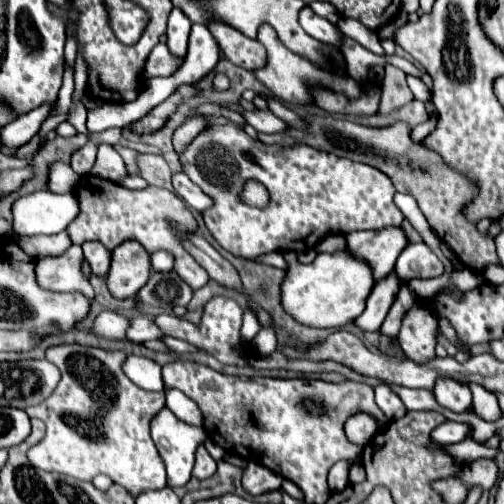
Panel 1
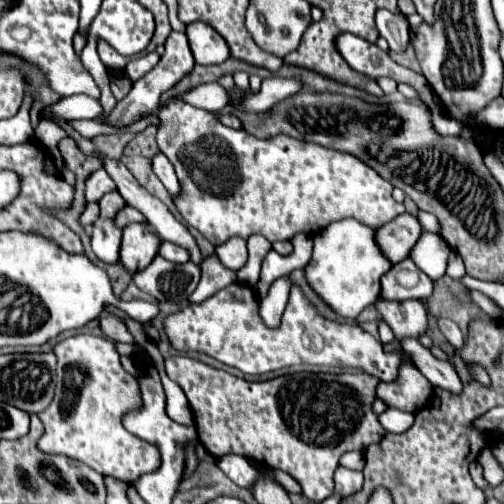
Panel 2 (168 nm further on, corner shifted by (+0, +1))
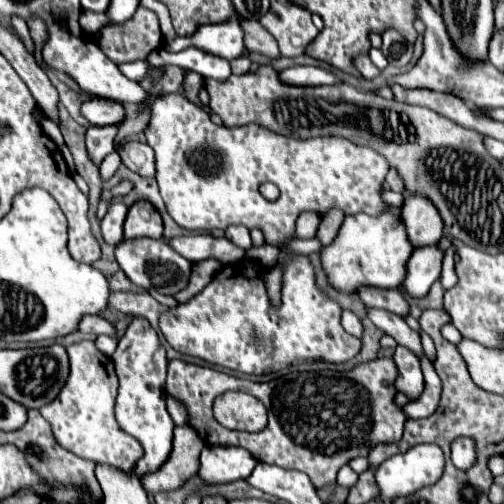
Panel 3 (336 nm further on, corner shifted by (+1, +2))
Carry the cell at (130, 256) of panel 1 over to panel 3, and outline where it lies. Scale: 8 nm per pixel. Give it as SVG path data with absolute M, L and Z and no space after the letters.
M136 202L130 206L124 222L124 240L134 238L162 238L162 218L148 202Z

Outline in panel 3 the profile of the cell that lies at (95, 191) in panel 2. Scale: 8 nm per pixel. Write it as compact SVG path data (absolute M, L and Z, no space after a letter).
M116 151L106 156L99 166L99 173L102 182L106 182L106 180L110 179L120 165L121 159Z

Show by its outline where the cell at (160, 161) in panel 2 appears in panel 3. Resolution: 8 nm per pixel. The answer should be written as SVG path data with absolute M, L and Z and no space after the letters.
M126 142L122 148L118 148L118 154L122 162L134 170L140 176L154 178L156 176L156 162L154 162L154 150L148 144L140 142Z

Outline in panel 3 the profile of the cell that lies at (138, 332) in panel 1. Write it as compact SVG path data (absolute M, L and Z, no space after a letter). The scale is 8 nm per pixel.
M84 316L80 326L78 326L80 332L88 332L88 334L94 334L94 336L100 336L100 334L106 334L110 338L116 338L116 328L112 322L104 320L102 316Z

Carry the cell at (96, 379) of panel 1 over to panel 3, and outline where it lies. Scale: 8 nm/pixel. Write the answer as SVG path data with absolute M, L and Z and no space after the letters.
M92 340L66 346L66 352L70 360L70 376L56 400L42 406L40 414L52 426L52 434L62 448L96 464L108 464L122 472L132 472L136 462L144 456L144 450L142 444L120 430L114 420L114 400L118 394L114 362L100 352Z

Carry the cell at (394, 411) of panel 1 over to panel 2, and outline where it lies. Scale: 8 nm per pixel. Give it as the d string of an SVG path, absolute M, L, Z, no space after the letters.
M409 361L401 363L399 377L393 383L381 383L377 387L377 395L387 401L389 407L397 407L401 411L417 413L433 395L433 385L417 371L417 367Z

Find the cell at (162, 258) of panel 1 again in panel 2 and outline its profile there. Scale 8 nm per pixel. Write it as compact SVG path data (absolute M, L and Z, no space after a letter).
M167 241L161 243L159 255L165 257L167 261L173 261L173 263L185 263L185 261L189 261L189 251L185 247L177 247L177 245L167 243Z

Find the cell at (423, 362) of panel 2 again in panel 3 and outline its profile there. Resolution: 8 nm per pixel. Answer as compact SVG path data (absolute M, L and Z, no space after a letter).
M368 310L368 318L386 334L390 334L400 346L406 346L410 352L414 352L418 358L424 356L420 334L414 332L400 316L388 314L386 310Z

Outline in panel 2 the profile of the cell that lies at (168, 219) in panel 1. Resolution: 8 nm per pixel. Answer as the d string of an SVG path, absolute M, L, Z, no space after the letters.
M125 205L119 213L117 213L117 227L125 227L125 225L129 225L129 223L145 223L145 217L137 211L137 209L133 209L133 207L129 207L129 205Z

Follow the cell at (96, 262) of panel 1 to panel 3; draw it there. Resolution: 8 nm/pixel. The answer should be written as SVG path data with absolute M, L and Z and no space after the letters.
M110 202L108 212L102 218L102 238L104 238L104 242L118 246L124 240L122 226L124 226L126 214L128 214L128 206L124 202Z

